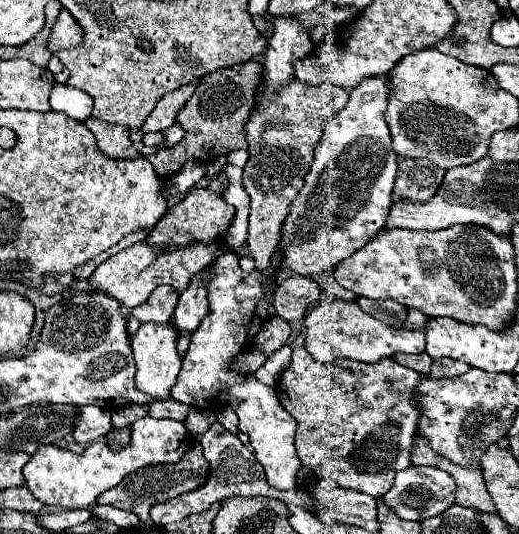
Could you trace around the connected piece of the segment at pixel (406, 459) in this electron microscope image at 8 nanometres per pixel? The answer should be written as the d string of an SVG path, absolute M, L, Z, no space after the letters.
M297 347L293 349L291 365L283 371L275 391L281 399L281 405L297 421L295 447L303 467L313 469L317 477L329 477L341 487L379 499L393 487L395 473L411 467L411 447L419 417L419 411L411 403L411 391L415 385L417 371L397 365L391 357L377 363L337 359L331 365L321 365L307 353L305 347Z

